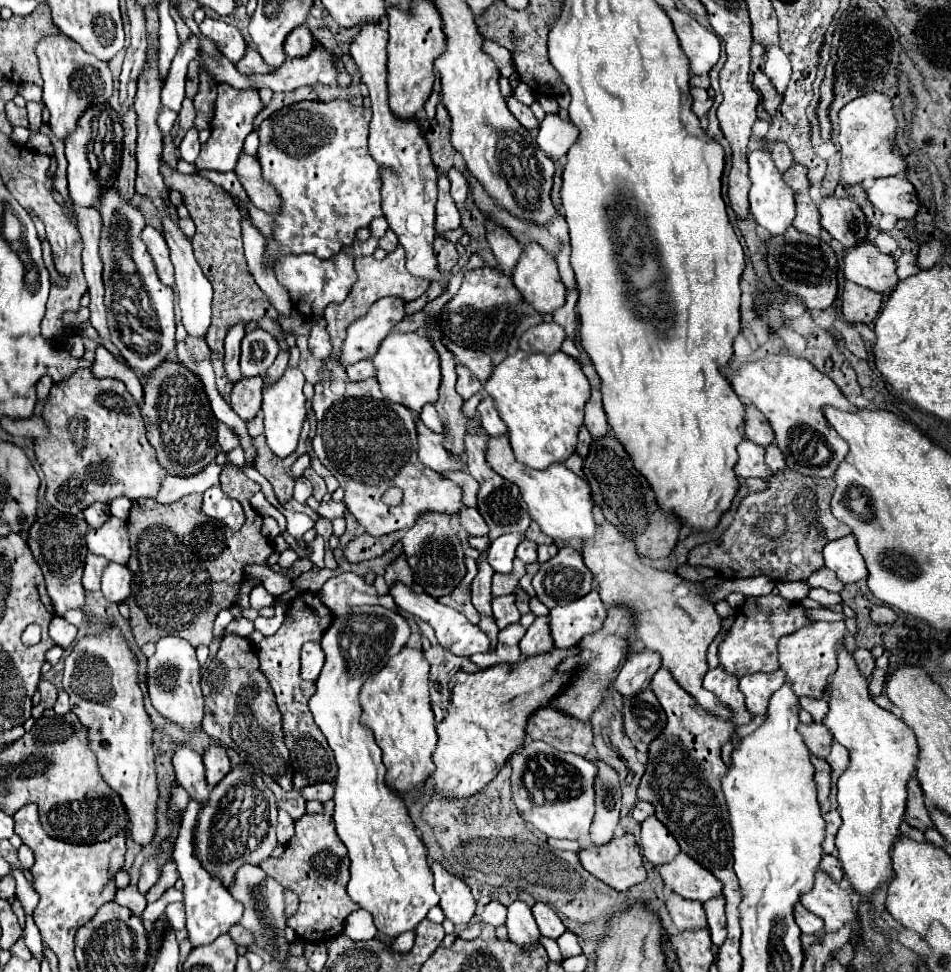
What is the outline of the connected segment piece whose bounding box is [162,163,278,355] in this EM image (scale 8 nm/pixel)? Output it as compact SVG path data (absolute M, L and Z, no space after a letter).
M162 163L162 177L170 189L176 189L182 193L182 201L196 225L196 233L192 237L194 257L198 265L202 267L206 279L214 287L214 299L212 299L212 323L206 333L208 347L222 355L224 351L224 337L226 331L238 323L242 317L278 317L278 311L272 307L268 297L260 291L252 275L248 273L244 249L242 249L242 237L240 237L240 211L234 205L232 197L218 185L198 177L198 175L182 175L174 169L170 169L166 163Z

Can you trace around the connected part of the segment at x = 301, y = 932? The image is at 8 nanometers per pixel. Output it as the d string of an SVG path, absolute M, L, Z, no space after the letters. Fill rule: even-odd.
M326 803L324 807L326 811L322 815L304 815L296 821L296 835L288 841L278 859L268 857L260 863L260 869L264 869L266 875L274 877L300 897L300 907L288 919L288 927L292 927L296 935L308 943L326 943L328 939L340 935L346 917L358 911L358 905L346 893L350 859L334 829L332 805Z

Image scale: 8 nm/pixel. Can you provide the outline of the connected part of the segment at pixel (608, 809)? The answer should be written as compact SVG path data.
M598 765L596 777L596 815L590 827L590 845L606 845L614 837L614 829L618 827L618 811L620 811L620 783L618 773L604 765Z

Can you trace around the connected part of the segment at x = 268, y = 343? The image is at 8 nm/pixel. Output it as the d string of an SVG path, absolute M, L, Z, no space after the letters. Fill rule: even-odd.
M252 329L244 335L242 339L242 357L240 357L240 369L244 377L254 377L254 375L266 375L268 367L274 363L280 347L276 339L262 331L262 329Z

